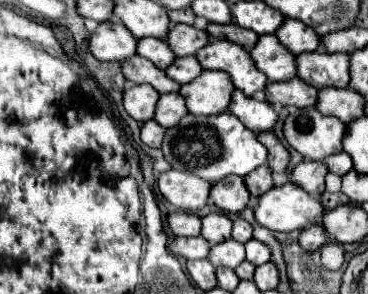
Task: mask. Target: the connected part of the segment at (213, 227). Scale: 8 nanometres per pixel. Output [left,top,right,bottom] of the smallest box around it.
[201,213,231,245]

